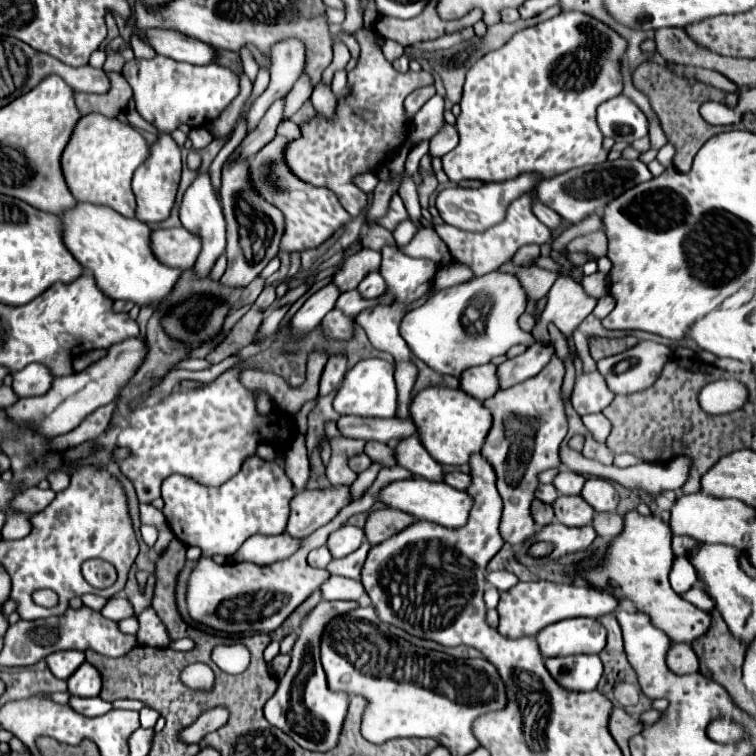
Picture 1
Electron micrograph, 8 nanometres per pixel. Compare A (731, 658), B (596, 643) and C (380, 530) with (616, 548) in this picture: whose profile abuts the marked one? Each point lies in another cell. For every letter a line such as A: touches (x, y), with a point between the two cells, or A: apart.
A: touches (706, 630)
B: apart
C: apart

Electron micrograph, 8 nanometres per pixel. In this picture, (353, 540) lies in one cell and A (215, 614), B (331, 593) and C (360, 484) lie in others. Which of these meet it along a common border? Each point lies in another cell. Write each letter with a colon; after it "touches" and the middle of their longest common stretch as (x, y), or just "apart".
A: touches (333, 531)
B: apart
C: apart

